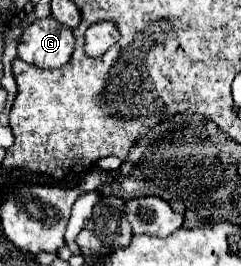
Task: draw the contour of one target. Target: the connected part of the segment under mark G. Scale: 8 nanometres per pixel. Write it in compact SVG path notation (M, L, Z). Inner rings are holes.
M46 17L22 31L18 39L18 57L42 69L58 69L70 61L74 43L72 29L64 27L54 17Z

